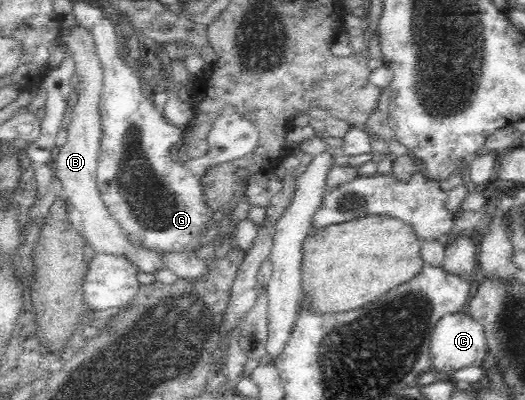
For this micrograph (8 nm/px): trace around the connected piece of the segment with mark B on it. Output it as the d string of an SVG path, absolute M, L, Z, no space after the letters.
M77 22L71 27L65 41L75 64L75 75L80 77L80 81L77 89L78 99L66 132L66 142L58 146L52 166L55 180L60 185L59 191L65 195L73 207L73 210L70 211L71 222L79 230L85 231L85 238L97 251L97 257L105 253L127 255L141 272L150 274L157 273L159 269L168 269L162 257L147 249L129 244L117 220L113 216L111 217L108 209L105 209L96 184L96 159L100 138L99 106L104 81L102 63L96 52L93 34L81 22Z

